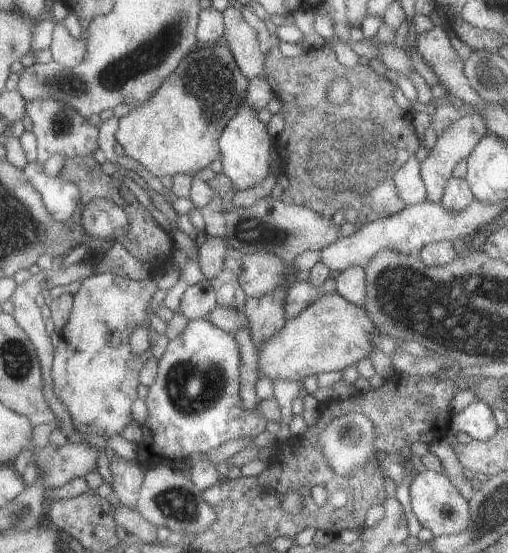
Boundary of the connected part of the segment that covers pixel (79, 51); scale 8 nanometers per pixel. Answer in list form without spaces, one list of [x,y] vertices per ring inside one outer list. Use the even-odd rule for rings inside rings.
[[[60,21],[54,24],[48,48],[59,66],[72,67],[83,58],[85,43],[83,37],[71,37]]]

